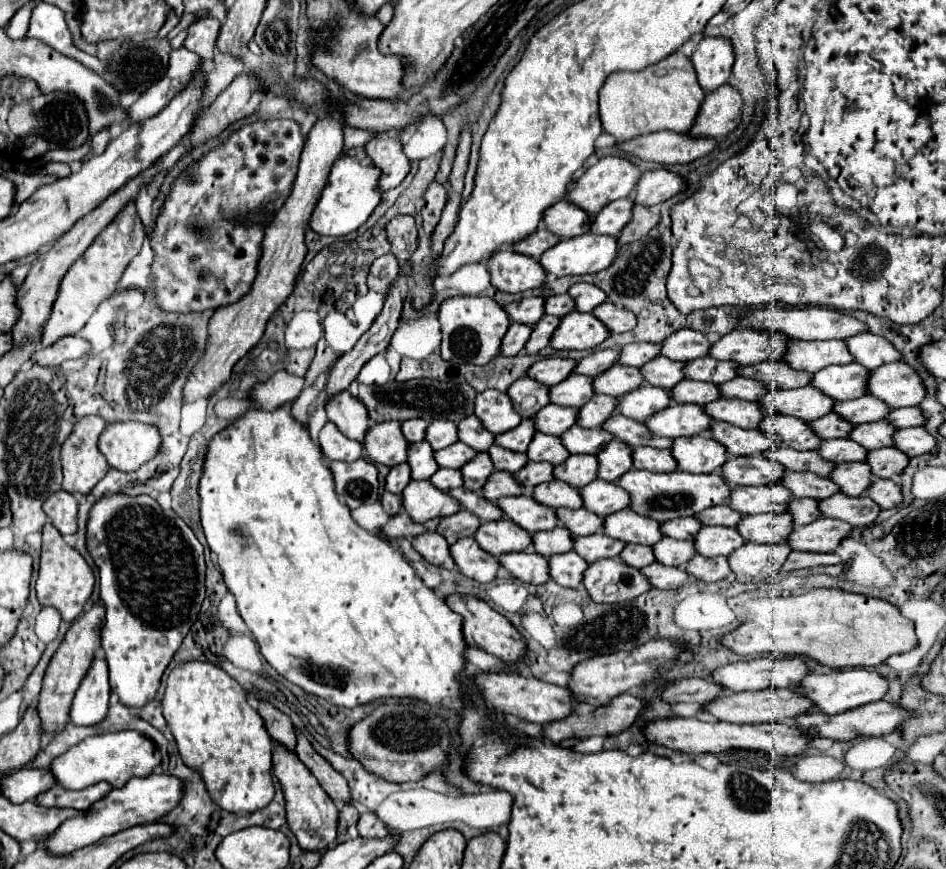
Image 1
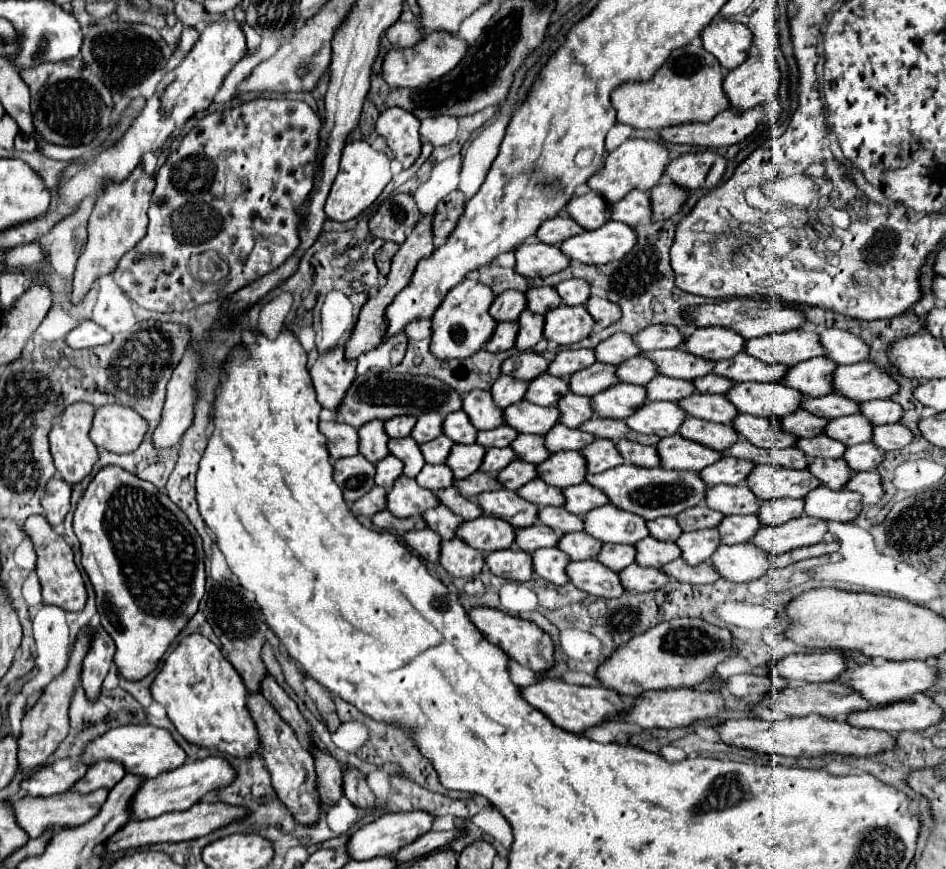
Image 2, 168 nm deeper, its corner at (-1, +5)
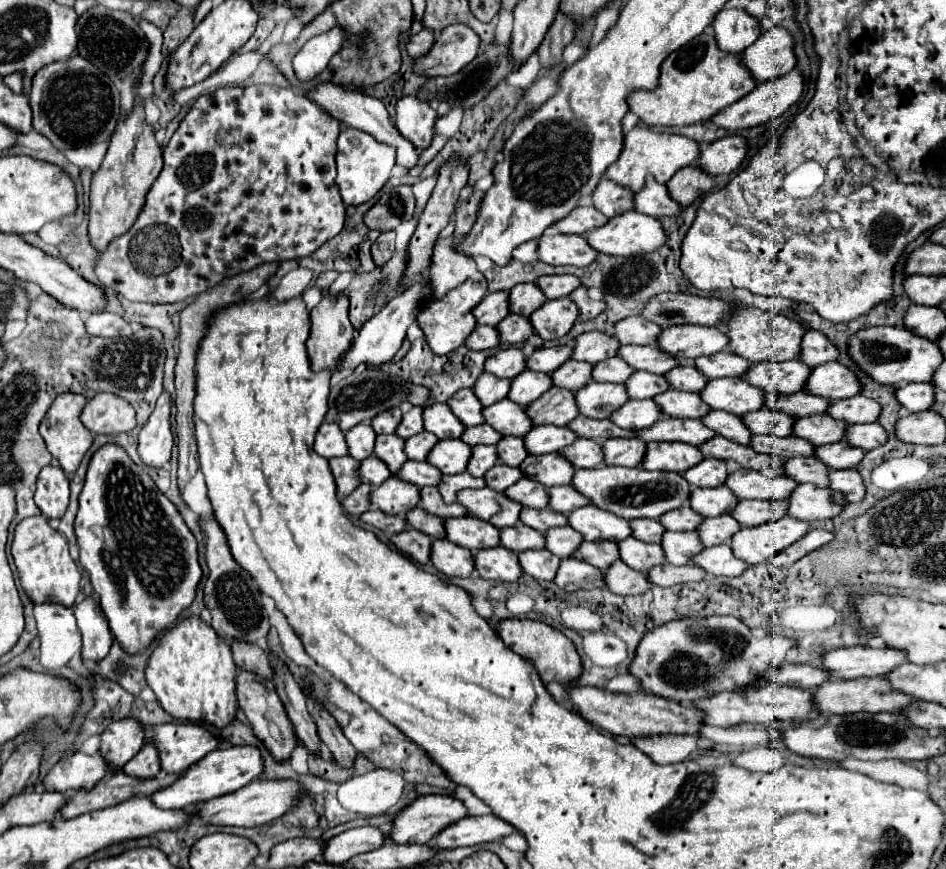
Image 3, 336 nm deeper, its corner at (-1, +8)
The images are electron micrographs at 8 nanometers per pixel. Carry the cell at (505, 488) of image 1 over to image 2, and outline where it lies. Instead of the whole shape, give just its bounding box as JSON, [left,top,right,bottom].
[454,471,500,499]

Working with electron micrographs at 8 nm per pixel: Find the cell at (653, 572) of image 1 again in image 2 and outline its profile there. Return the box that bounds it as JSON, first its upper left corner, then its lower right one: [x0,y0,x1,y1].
[618,563,668,593]

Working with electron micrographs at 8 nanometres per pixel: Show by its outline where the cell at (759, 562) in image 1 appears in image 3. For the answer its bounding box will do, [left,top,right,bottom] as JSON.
[694,544,748,576]

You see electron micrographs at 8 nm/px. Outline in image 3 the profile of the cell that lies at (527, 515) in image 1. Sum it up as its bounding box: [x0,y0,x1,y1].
[458,488,522,528]

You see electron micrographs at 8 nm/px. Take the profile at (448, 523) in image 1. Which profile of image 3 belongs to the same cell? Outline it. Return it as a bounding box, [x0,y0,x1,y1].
[406,506,444,540]

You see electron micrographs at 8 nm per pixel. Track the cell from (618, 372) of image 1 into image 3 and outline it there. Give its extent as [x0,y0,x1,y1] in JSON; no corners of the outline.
[550,360,594,392]

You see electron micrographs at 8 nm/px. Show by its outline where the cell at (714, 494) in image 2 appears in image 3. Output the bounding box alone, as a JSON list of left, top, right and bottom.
[690,484,740,518]

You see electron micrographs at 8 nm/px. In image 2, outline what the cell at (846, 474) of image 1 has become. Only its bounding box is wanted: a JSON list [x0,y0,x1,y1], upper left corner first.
[806,459,852,489]

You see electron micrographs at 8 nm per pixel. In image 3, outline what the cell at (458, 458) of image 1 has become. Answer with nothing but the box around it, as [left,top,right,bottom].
[406,430,438,462]

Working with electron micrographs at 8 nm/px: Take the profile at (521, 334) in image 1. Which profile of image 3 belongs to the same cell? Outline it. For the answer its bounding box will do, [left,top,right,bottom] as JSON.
[466,326,500,350]

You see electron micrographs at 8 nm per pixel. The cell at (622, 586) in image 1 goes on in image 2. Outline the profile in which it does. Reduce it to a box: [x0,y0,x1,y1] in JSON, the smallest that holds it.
[566,559,624,599]

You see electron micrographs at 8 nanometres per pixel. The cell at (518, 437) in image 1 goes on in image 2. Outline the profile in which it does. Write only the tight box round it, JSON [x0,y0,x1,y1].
[476,425,516,449]

